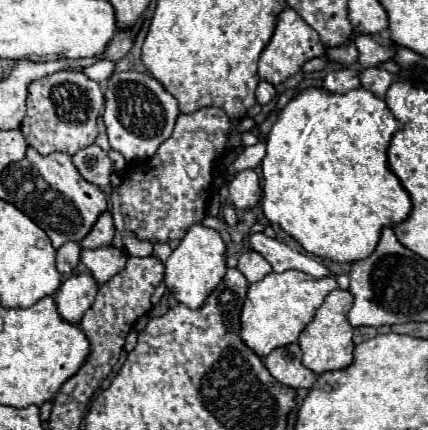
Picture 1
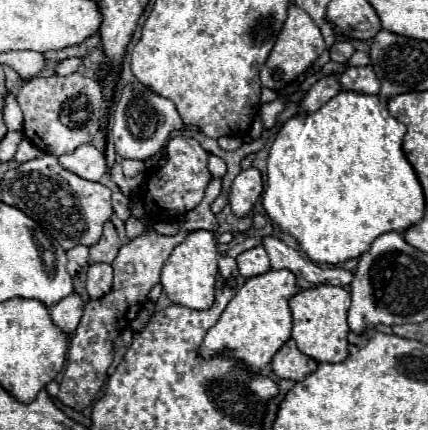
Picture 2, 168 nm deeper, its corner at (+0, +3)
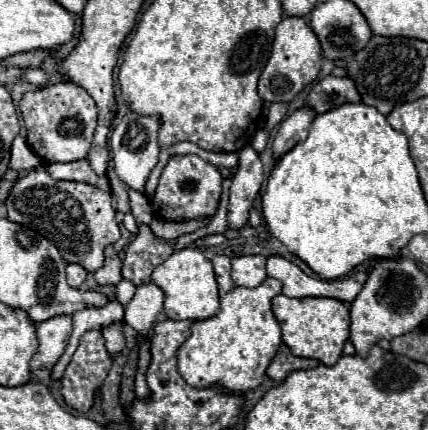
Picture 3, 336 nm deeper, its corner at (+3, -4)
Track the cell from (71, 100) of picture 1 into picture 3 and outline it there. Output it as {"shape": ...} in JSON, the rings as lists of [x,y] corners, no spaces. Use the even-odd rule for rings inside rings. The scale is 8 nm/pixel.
{"shape":[[[61,82],[25,92],[19,108],[27,128],[27,144],[45,164],[73,162],[89,154],[89,146],[97,126],[97,106],[81,86],[73,82]]]}

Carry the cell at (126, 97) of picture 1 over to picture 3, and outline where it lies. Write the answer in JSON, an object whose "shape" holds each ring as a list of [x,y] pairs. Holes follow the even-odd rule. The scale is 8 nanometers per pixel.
{"shape":[[[129,110],[117,128],[111,134],[111,156],[113,156],[113,168],[117,176],[133,190],[143,190],[145,180],[149,172],[155,168],[159,158],[159,144],[157,144],[157,130],[161,126],[159,116],[143,116],[133,110]]]}

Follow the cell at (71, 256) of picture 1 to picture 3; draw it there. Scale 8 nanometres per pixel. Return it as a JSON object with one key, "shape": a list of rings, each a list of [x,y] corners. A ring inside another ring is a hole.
{"shape":[[[67,264],[67,282],[73,288],[79,288],[87,278],[87,270],[81,264]]]}

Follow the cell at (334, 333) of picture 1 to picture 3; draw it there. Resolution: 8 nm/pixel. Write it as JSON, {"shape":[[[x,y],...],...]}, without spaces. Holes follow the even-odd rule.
{"shape":[[[283,294],[273,298],[273,312],[283,330],[283,342],[295,356],[319,360],[333,366],[343,354],[345,340],[349,338],[349,310],[335,298],[287,298]]]}

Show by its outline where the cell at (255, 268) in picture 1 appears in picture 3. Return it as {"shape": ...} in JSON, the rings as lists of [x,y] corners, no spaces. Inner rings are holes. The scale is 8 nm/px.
{"shape":[[[239,256],[239,258],[233,258],[231,264],[233,264],[233,270],[231,270],[231,276],[233,276],[233,282],[237,286],[245,286],[245,288],[255,288],[259,286],[267,274],[265,274],[265,256]]]}

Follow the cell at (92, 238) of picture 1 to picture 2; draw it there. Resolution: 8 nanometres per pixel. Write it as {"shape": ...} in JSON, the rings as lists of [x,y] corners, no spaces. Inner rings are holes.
{"shape":[[[108,221],[104,225],[104,233],[100,237],[100,241],[90,247],[90,259],[88,263],[94,265],[94,263],[112,263],[114,257],[118,255],[118,249],[120,249],[120,239],[118,239],[118,233],[114,229],[114,225]]]}

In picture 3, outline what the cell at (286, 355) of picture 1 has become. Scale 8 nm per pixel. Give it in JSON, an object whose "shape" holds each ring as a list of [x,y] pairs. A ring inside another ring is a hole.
{"shape":[[[281,344],[277,356],[273,358],[273,362],[267,368],[267,376],[273,378],[275,382],[283,382],[291,372],[295,370],[307,370],[307,368],[315,368],[319,362],[317,360],[309,360],[309,358],[297,358],[291,354],[291,350]]]}

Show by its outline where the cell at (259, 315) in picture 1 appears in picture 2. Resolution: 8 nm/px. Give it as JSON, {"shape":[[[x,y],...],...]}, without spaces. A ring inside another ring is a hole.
{"shape":[[[266,271],[264,275],[250,277],[244,287],[232,297],[218,323],[208,329],[206,339],[200,345],[200,357],[216,357],[224,355],[230,359],[238,359],[248,365],[254,373],[264,369],[274,353],[290,339],[292,331],[292,315],[288,307],[288,299],[296,295],[300,289],[296,285],[296,277],[286,271]]]}

